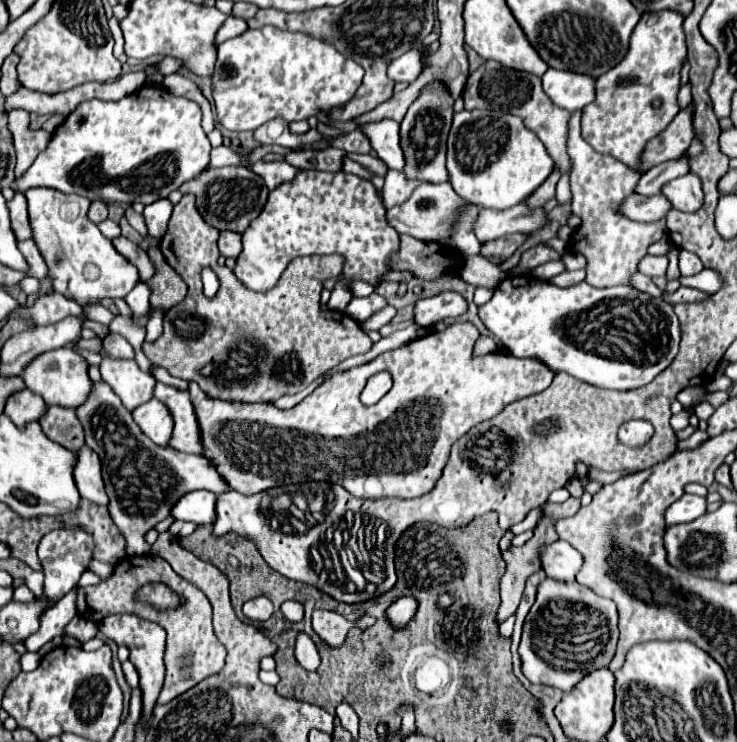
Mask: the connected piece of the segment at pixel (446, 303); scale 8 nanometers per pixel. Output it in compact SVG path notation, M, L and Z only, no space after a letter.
M442 291L440 294L417 301L414 308L414 322L430 327L440 319L458 317L466 313L468 303L456 291Z

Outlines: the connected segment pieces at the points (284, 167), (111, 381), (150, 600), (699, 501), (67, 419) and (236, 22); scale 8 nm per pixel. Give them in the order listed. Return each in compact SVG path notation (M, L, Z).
M258 161L254 167L252 167L254 173L258 173L260 177L264 177L266 181L266 187L272 191L276 189L278 185L286 183L286 181L292 181L300 169L294 169L294 165L286 163L286 161L272 161L272 163L266 163L266 161Z
M104 353L100 363L102 379L112 387L112 391L122 399L128 411L134 411L138 405L154 397L156 379L140 371L136 361L130 359L108 359Z
M162 583L144 585L138 589L138 601L154 605L154 609L178 609L178 605L182 605L182 597L178 597L172 589L166 589Z
M682 495L666 511L666 525L688 523L706 513L706 499L698 495Z
M48 407L44 417L40 419L42 431L62 447L78 453L84 445L84 429L76 417L74 409L62 407Z
M229 16L216 35L216 45L219 45L226 39L241 35L247 29L248 26L245 20L234 16Z

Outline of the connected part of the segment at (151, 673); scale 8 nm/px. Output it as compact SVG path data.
M110 615L100 623L100 631L112 639L118 645L126 645L130 649L130 661L136 665L136 671L140 675L140 689L142 689L142 701L144 701L144 711L142 719L146 719L158 699L158 693L164 683L164 641L166 633L160 629L160 625L150 623L146 619L140 619L136 615Z

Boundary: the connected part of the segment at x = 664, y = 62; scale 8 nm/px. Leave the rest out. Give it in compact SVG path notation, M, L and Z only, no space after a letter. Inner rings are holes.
M674 11L644 13L630 37L630 49L626 57L608 73L596 79L596 99L582 109L582 137L596 153L610 155L624 165L638 165L642 161L642 149L650 137L656 137L670 125L678 115L678 89L680 89L680 69L686 61L686 39L682 31L684 17Z

